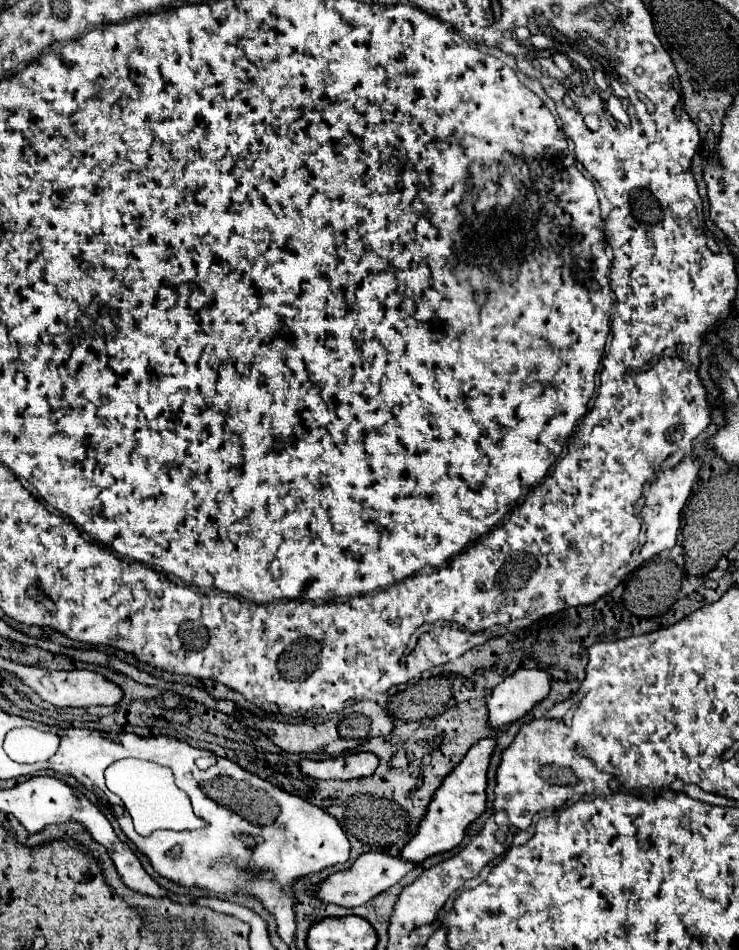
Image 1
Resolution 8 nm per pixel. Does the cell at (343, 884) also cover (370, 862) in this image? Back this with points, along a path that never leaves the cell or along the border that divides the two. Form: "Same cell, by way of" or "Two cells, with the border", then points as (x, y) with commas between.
Same cell, by way of (359, 878)

